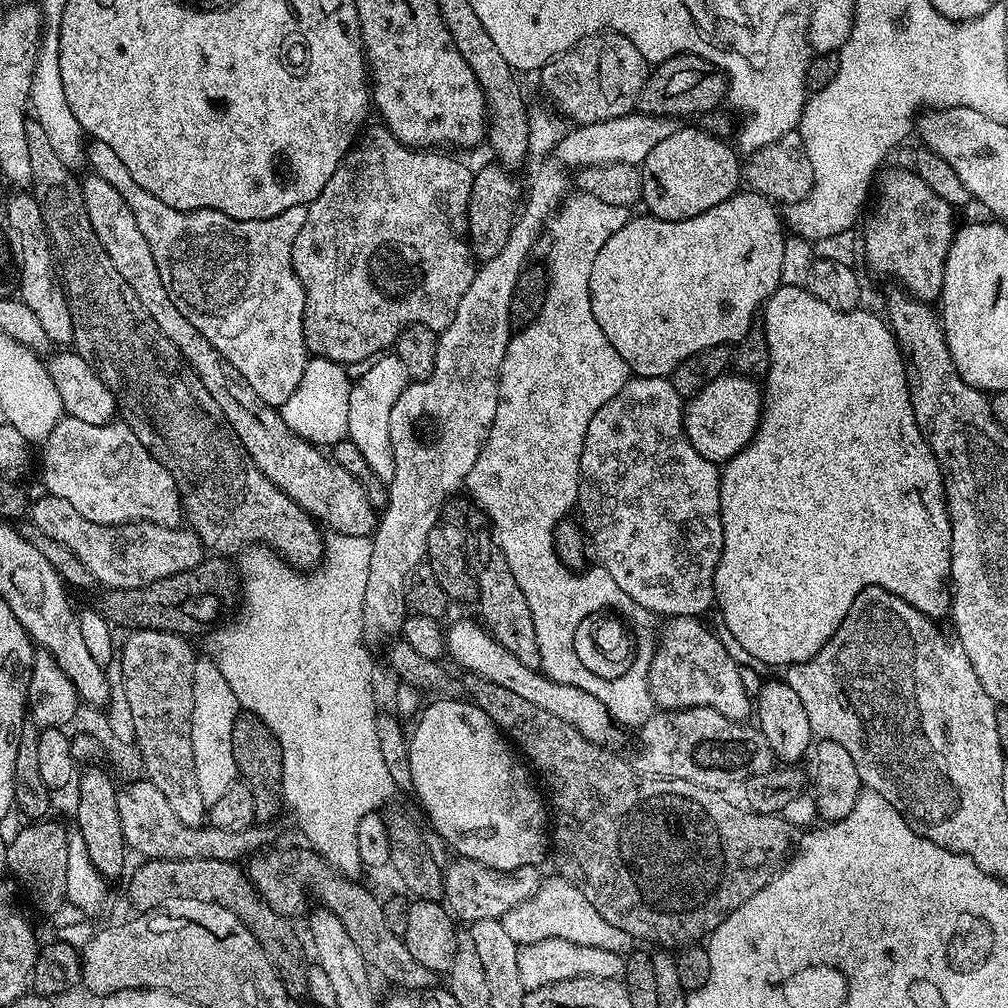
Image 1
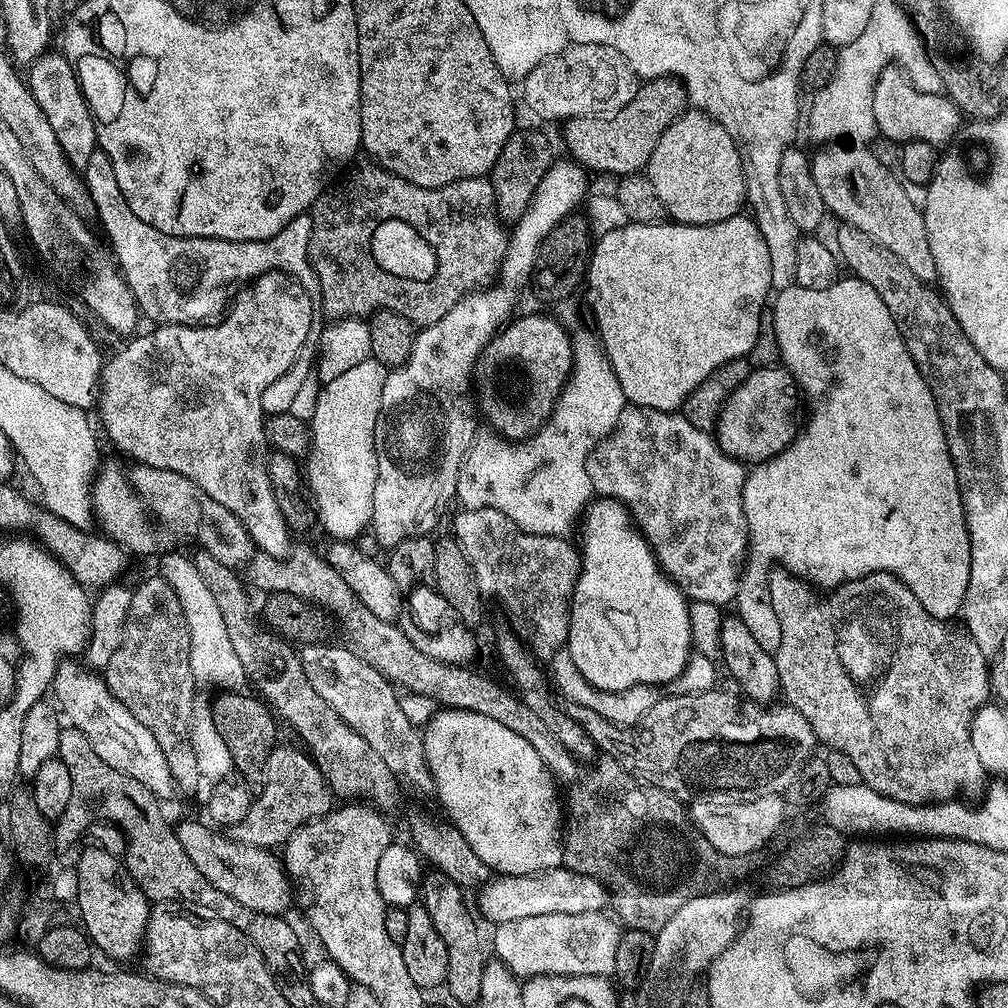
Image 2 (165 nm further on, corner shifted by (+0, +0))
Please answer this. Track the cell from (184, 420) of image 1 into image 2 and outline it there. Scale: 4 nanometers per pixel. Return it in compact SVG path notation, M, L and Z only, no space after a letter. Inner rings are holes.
M316 552L302 553L300 564L287 564L287 559L266 555L261 555L259 559L257 564L249 563L246 568L246 580L253 589L261 588L264 594L294 594L321 613L329 612L336 619L336 624L344 635L343 643L346 647L354 654L358 654L362 662L374 666L374 670L378 670L378 674L385 676L397 689L405 688L416 696L426 696L430 700L440 702L440 706L444 708L470 709L472 713L493 718L502 726L509 727L525 738L557 779L575 781L579 777L580 764L577 758L560 744L541 718L511 689L506 690L494 679L474 671L473 667L440 663L437 659L422 654L422 650L418 650L418 646L414 646L414 642L406 638L403 628L391 620L376 617L362 602L362 598L358 598L358 594L350 590L346 578L342 578L338 569L321 553L320 556Z

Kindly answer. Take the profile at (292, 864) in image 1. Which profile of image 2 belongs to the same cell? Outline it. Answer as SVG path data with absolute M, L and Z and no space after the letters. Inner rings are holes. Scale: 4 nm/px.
M184 820L175 825L176 837L178 842L182 842L182 850L186 850L190 862L198 866L202 878L250 910L271 916L287 913L287 908L292 904L293 885L288 873L284 871L281 857L266 848L234 842L223 831L213 830L207 823L204 824L196 820Z

